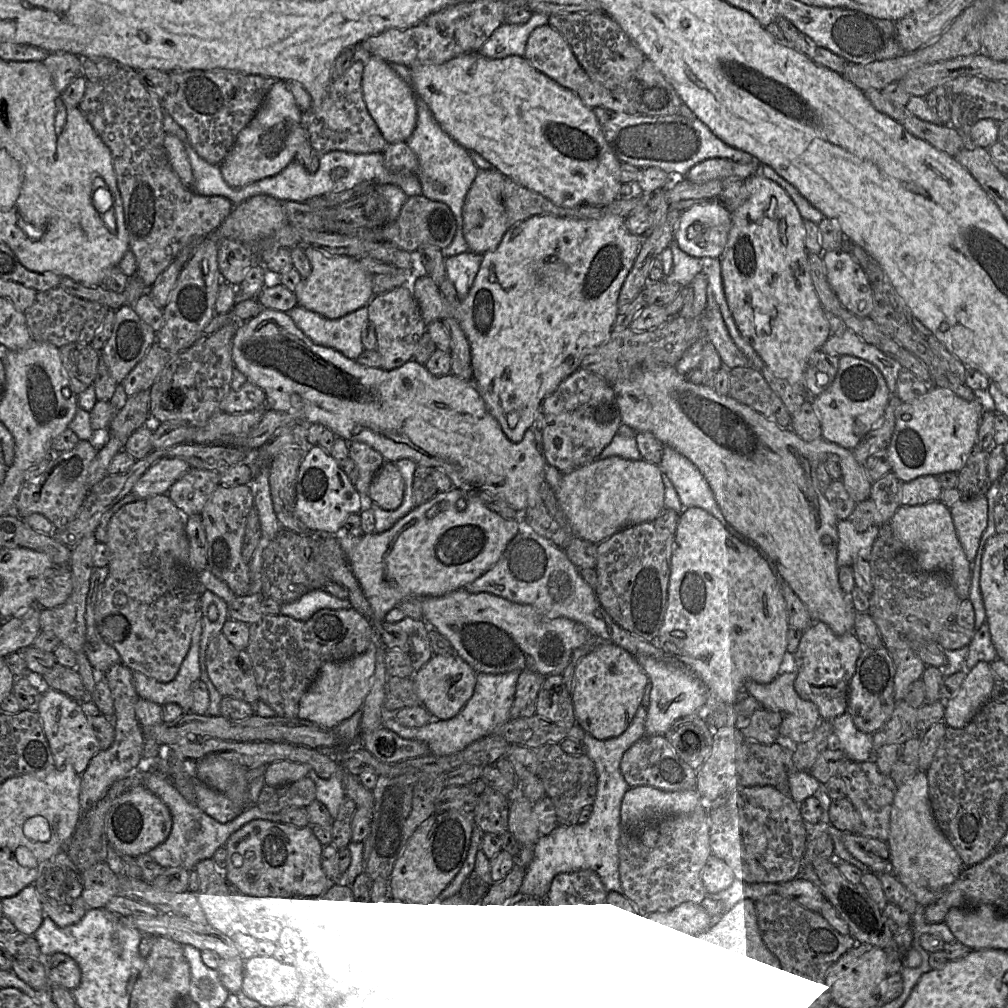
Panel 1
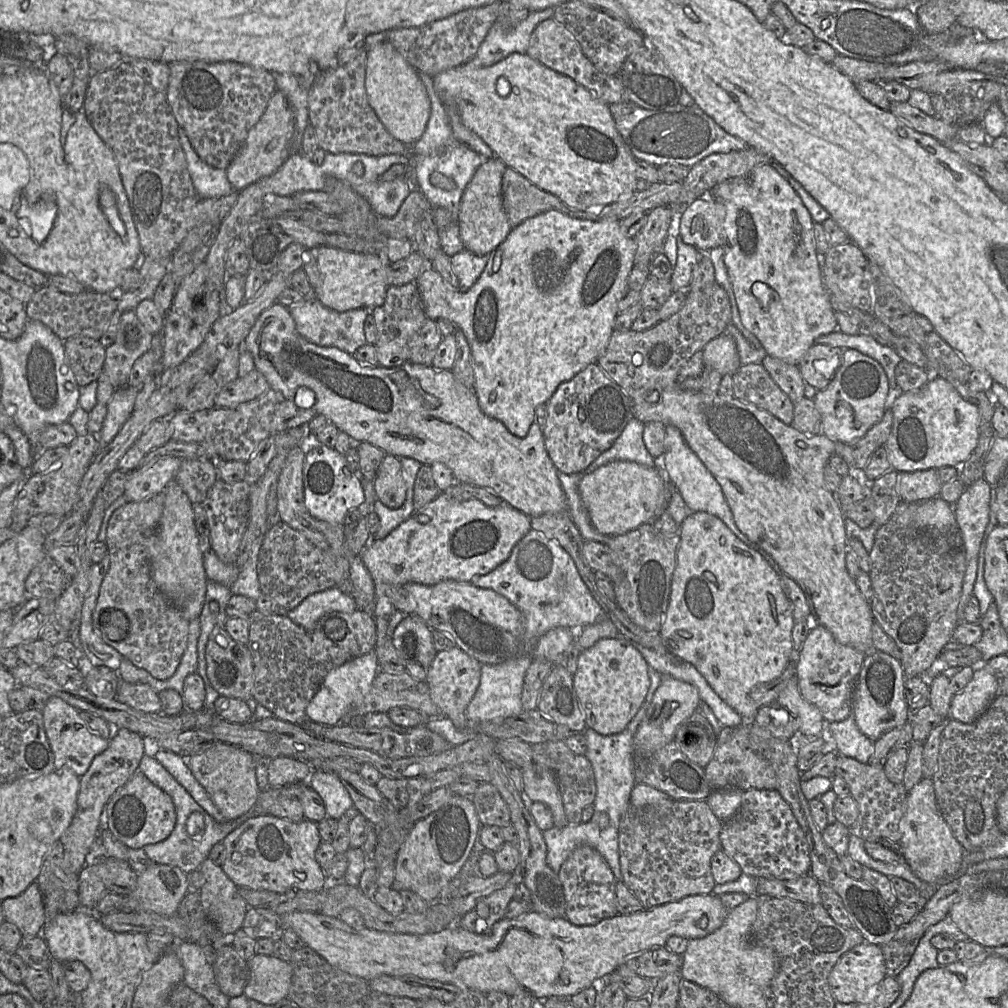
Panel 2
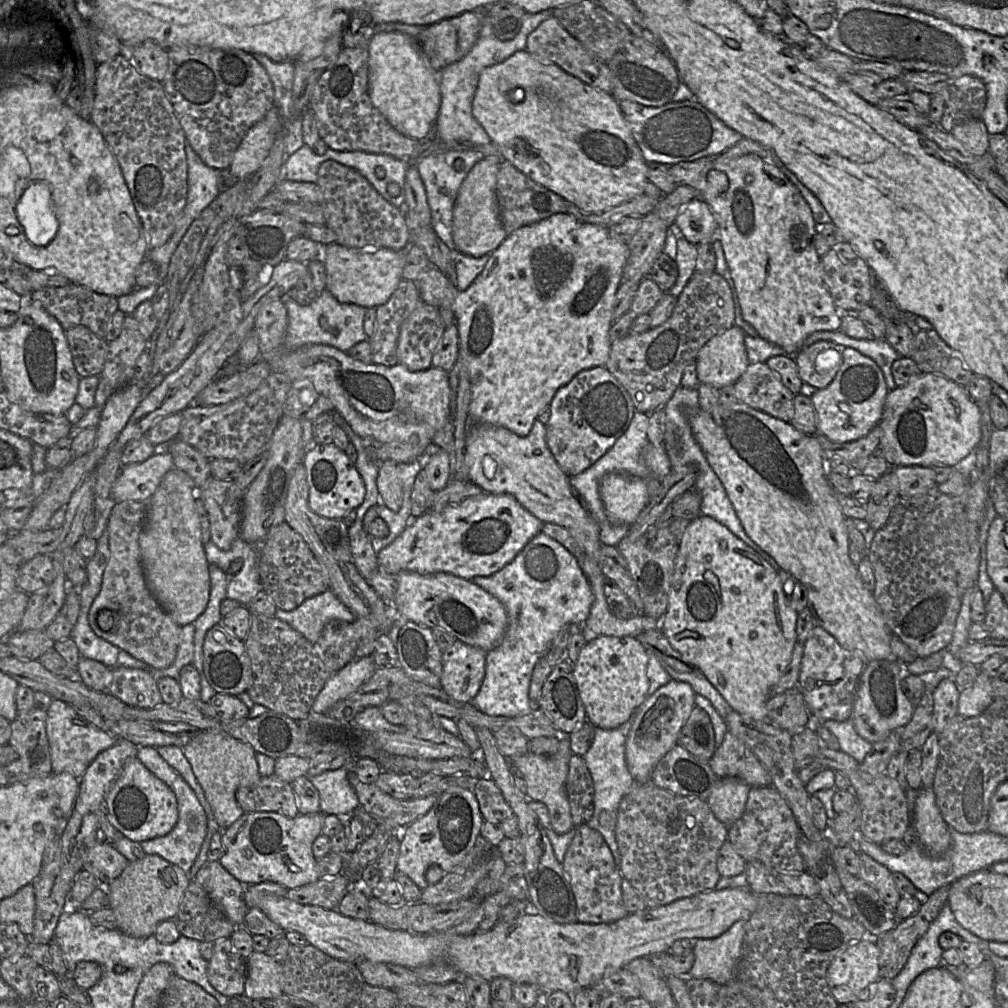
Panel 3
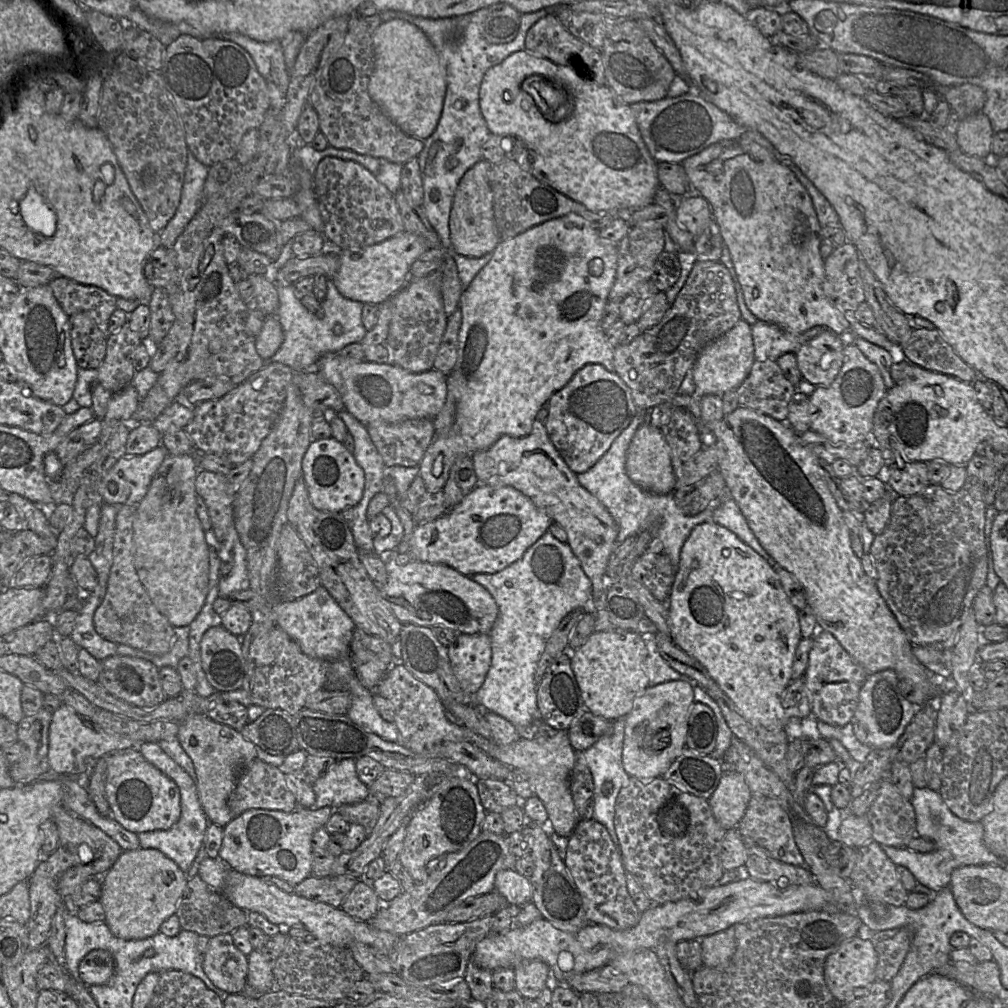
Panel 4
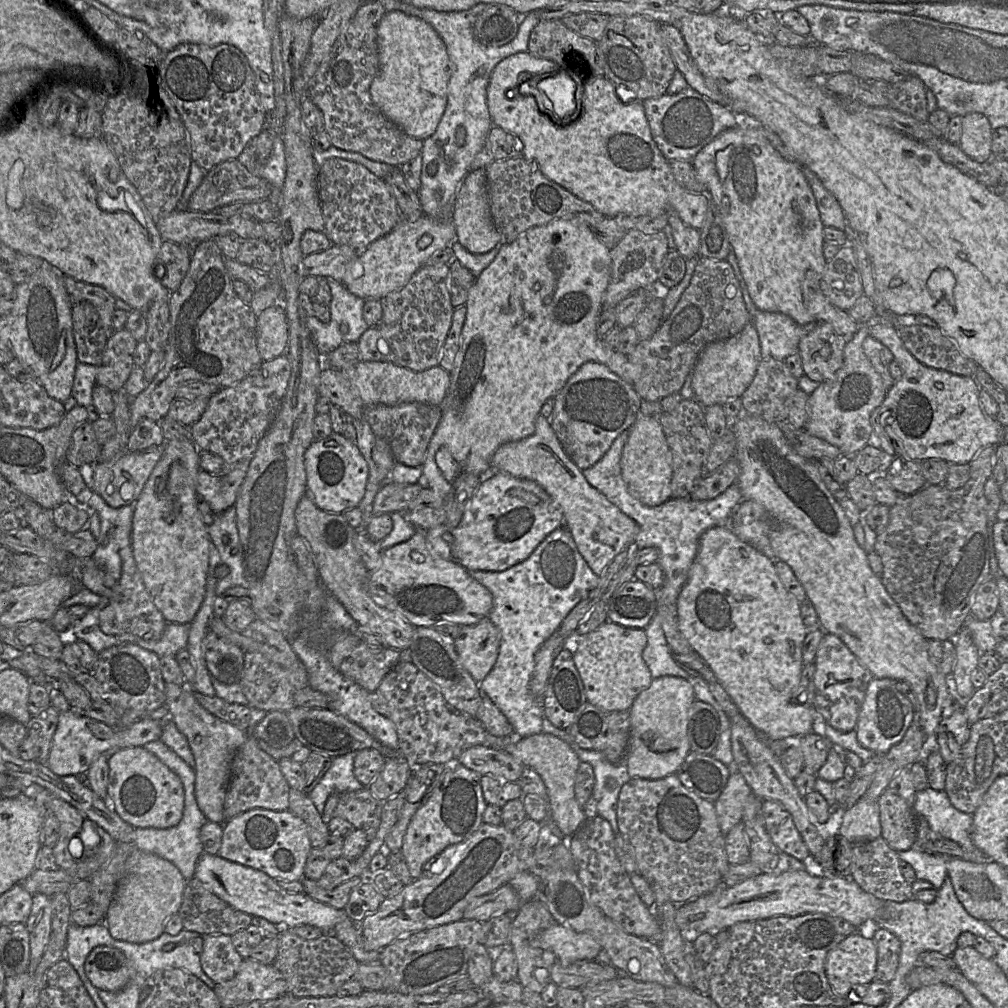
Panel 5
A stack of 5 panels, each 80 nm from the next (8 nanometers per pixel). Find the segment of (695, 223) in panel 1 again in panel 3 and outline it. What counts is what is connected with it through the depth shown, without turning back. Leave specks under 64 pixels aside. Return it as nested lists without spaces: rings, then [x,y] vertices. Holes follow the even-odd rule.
[[[700,197],[690,201],[677,215],[675,223],[690,243],[711,243],[718,238],[718,224],[709,205]]]

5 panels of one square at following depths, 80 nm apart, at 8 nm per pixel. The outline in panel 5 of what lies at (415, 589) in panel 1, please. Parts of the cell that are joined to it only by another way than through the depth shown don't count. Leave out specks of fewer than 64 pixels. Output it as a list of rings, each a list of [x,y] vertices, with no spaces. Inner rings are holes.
[[[495,469],[479,475],[480,484],[470,499],[463,517],[455,528],[439,525],[424,531],[431,548],[445,560],[454,562],[467,571],[504,571],[525,560],[556,528],[564,527],[561,509],[536,482],[516,478]]]

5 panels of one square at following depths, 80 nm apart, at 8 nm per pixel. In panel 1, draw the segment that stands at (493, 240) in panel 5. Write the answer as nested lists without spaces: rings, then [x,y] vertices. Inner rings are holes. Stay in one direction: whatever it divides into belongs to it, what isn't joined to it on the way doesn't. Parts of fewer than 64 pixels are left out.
[[[495,168],[479,170],[466,195],[462,231],[469,250],[474,253],[484,254],[494,250],[510,228],[503,201],[504,178]]]

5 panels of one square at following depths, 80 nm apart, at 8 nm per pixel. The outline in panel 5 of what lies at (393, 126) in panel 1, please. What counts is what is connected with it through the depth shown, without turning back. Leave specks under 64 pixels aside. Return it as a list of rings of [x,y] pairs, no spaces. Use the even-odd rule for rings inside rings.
[[[401,11],[386,12],[377,25],[378,73],[370,85],[373,103],[410,137],[425,140],[437,129],[447,104],[447,88],[453,72],[445,44],[435,29],[421,18]]]

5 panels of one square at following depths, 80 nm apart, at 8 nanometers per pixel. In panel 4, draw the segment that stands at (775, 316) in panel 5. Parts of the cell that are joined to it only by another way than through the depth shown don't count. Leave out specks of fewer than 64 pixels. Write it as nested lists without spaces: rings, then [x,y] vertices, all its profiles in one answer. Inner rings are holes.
[[[758,320],[752,326],[755,361],[775,361],[787,353],[796,354],[808,341],[824,332],[826,327],[815,326],[803,333],[793,334],[780,326]]]

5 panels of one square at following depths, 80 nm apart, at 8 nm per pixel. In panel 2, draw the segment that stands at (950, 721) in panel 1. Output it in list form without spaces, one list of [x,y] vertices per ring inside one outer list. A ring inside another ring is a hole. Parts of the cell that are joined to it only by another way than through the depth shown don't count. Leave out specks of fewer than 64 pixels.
[[[984,665],[974,671],[965,688],[953,696],[949,717],[970,724],[979,718],[997,695],[998,679]]]

